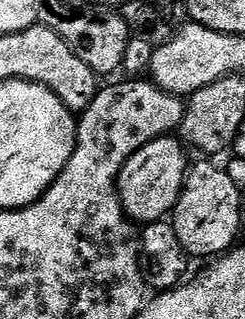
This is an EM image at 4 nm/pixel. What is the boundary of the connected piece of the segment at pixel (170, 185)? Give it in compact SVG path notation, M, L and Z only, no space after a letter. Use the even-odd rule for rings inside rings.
M167 136L152 140L127 160L118 177L118 195L131 222L161 222L173 211L186 183L186 153L187 147L177 137Z

